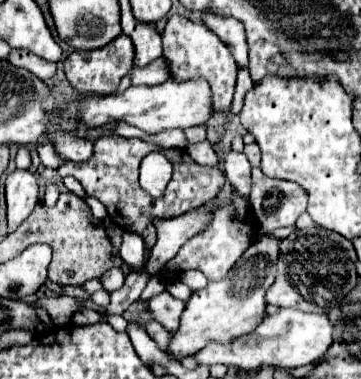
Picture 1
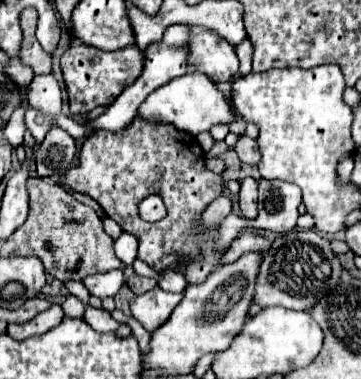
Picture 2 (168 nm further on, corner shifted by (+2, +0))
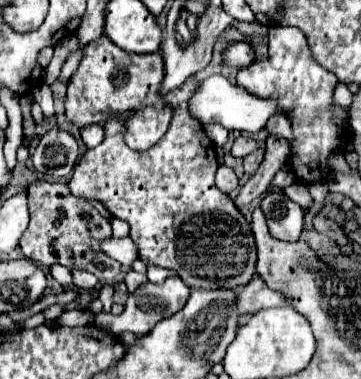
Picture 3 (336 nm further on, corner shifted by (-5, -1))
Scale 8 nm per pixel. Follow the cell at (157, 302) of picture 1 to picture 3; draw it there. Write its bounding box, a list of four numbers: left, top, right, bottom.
[94,275,190,335]

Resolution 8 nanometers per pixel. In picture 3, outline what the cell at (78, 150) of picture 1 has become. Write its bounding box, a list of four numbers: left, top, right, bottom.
[32,129,78,179]

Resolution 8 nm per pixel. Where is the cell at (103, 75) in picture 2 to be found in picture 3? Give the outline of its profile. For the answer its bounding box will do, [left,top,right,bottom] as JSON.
[66,37,172,151]

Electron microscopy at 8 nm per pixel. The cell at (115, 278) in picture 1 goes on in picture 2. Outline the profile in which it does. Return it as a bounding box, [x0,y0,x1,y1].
[83,270,125,298]

